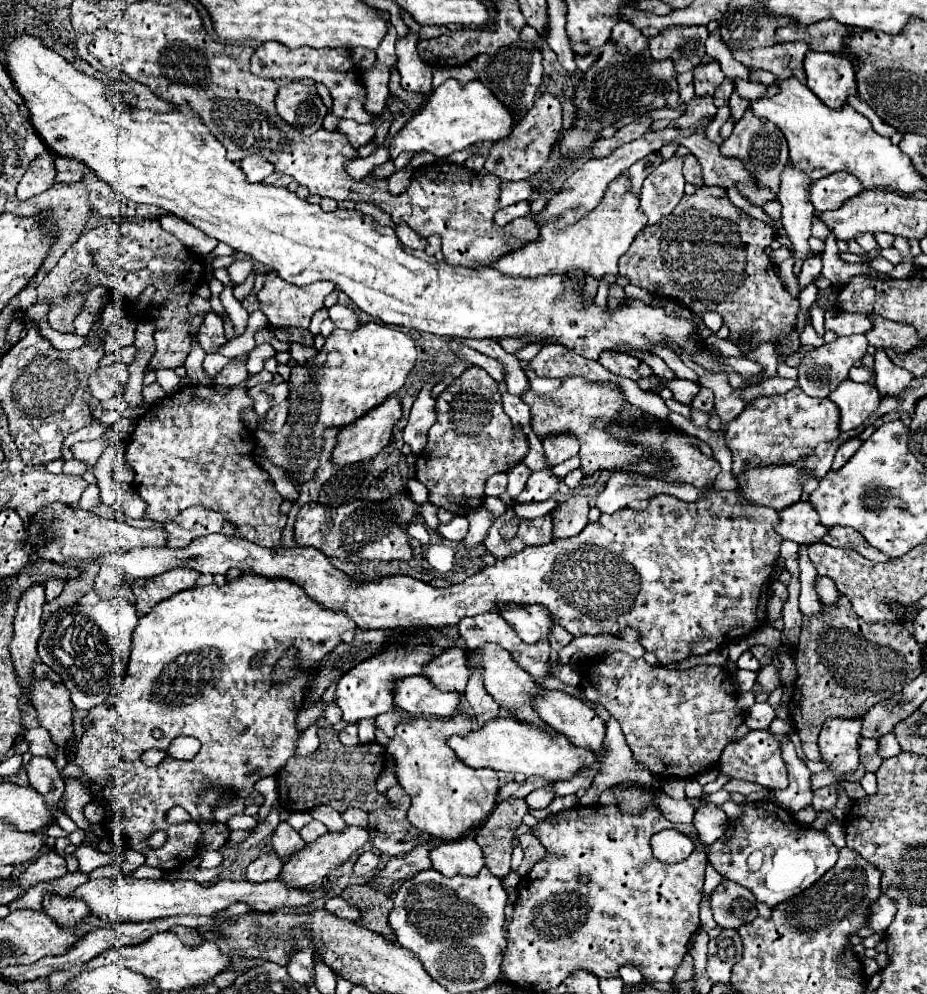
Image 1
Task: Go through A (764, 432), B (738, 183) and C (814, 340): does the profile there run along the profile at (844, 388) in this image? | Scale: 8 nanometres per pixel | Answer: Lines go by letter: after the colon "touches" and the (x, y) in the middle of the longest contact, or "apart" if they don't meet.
A: touches (839, 412)
B: apart
C: apart

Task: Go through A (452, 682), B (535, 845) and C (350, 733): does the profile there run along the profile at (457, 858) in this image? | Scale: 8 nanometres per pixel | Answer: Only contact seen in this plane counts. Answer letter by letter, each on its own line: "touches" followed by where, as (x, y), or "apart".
A: apart
B: apart
C: apart

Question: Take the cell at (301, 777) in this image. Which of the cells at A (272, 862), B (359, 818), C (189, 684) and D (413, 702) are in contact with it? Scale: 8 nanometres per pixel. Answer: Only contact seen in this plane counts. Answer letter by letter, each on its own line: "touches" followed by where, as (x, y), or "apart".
A: apart
B: touches (355, 807)
C: touches (285, 764)
D: apart

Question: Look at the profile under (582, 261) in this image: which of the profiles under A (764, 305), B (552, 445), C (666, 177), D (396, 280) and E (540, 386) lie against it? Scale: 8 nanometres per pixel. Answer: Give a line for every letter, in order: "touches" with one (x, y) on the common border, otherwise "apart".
A: touches (628, 249)
B: apart
C: touches (642, 211)
D: touches (526, 277)
E: apart

